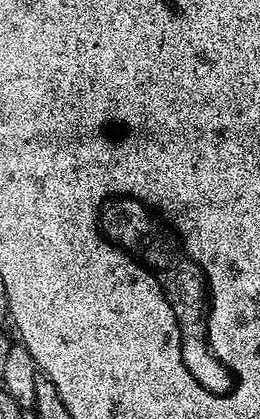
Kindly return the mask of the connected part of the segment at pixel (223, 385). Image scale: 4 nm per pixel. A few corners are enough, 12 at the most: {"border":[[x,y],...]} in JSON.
{"border":[[178,258],[162,267],[167,299],[177,318],[181,357],[193,381],[227,394],[229,368],[207,343],[207,280]]}

